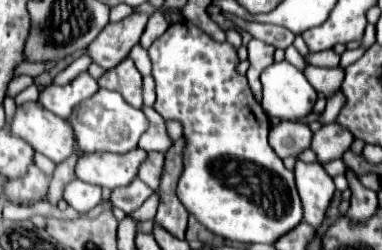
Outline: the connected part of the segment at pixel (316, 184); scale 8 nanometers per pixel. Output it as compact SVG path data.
M298 160L294 174L298 194L304 206L304 222L308 222L312 228L320 228L334 198L336 186L326 170L318 164L306 164Z

